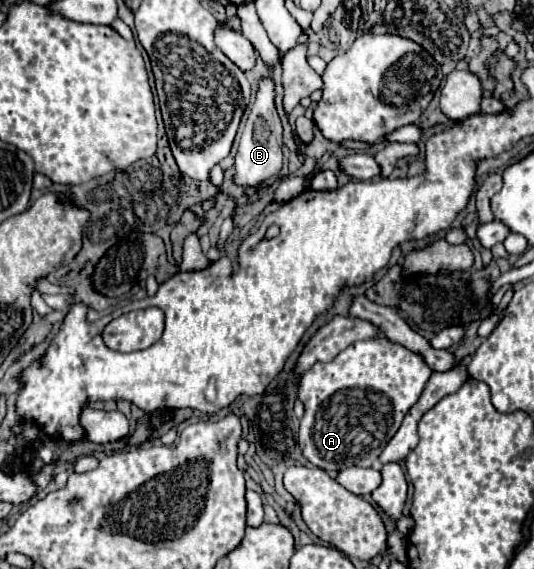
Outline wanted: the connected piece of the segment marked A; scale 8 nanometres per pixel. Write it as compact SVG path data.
M385 334L369 340L359 340L345 348L331 362L315 362L303 376L299 398L305 404L305 416L299 428L299 446L303 456L321 470L343 470L347 466L369 468L377 462L387 442L399 430L409 408L419 400L433 370L427 368L421 354L391 342Z

